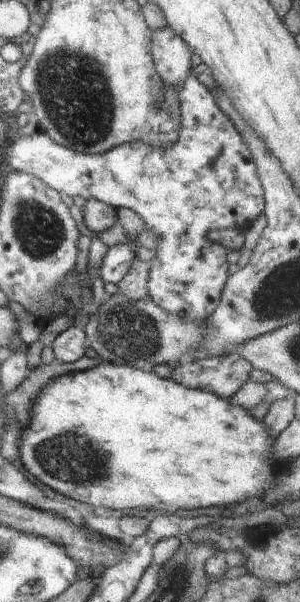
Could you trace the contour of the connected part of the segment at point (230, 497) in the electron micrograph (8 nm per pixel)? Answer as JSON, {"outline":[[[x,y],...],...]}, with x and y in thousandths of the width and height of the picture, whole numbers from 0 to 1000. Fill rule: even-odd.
{"outline":[[[377,603],[333,605],[263,620],[197,623],[137,646],[137,653],[110,666],[107,688],[63,736],[63,762],[97,786],[177,816],[237,826],[253,834],[293,836],[300,844],[343,841],[363,846],[490,846],[500,852],[517,847],[530,852],[583,852],[617,846],[630,849],[677,842],[753,842],[890,819],[917,802],[917,787],[937,784],[943,776],[903,766],[910,736],[877,701],[850,696],[827,679],[770,673],[767,664],[750,666],[697,650],[610,643],[600,636],[543,625],[543,620],[480,618],[427,606]]]}

